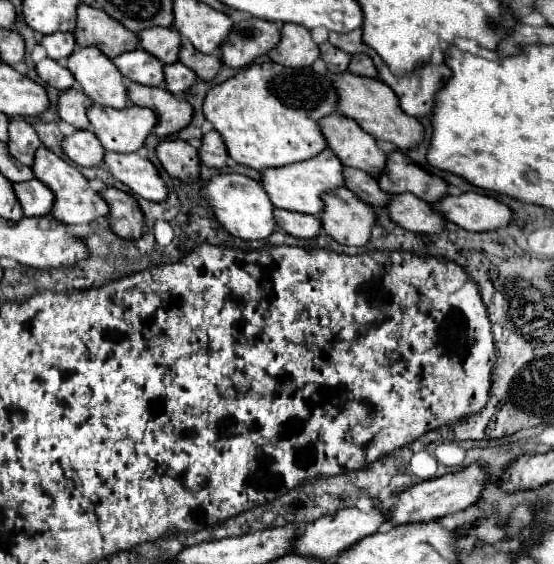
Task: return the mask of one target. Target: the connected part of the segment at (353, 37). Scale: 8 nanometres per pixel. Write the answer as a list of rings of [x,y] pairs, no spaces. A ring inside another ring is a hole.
[[[361,28],[348,34],[337,35],[335,42],[337,43],[338,48],[351,55],[364,53],[370,57],[370,47],[364,44],[362,40]]]

